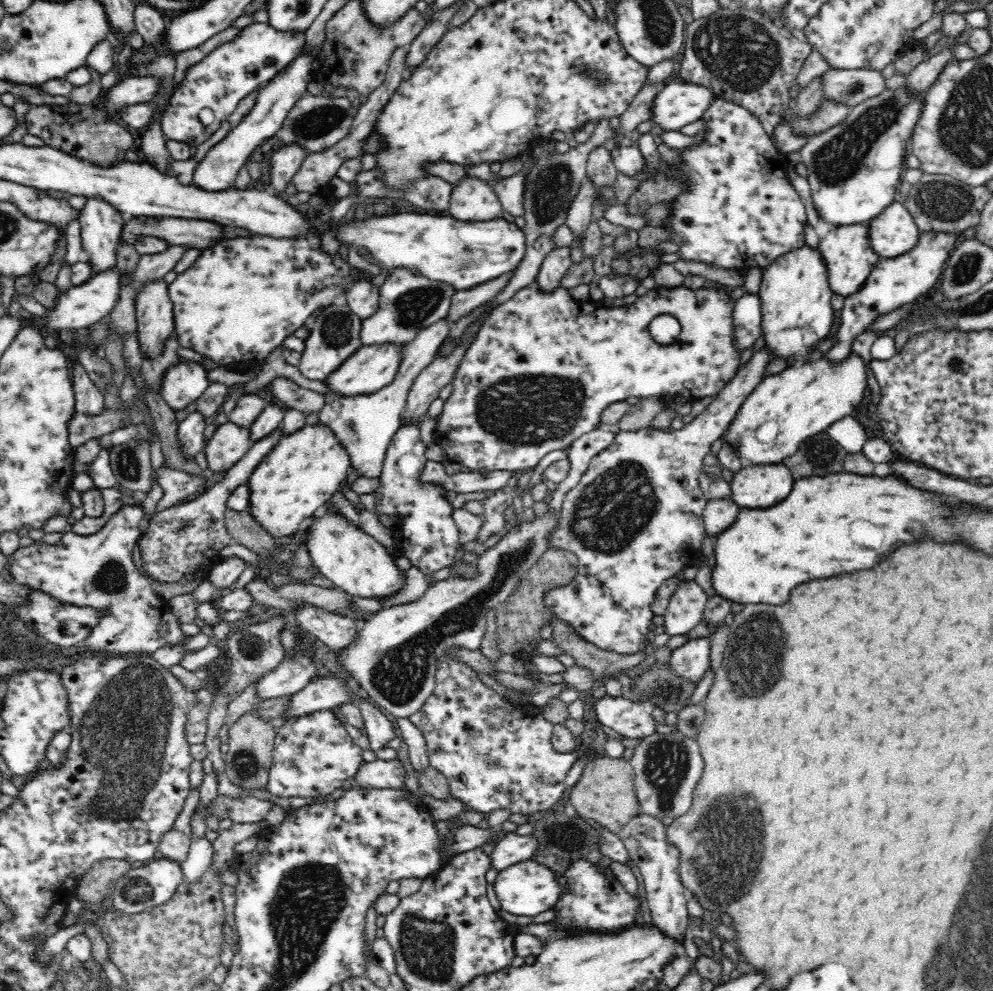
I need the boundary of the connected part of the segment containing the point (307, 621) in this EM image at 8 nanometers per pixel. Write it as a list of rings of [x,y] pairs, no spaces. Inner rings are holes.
[[[307,602],[294,606],[295,621],[308,634],[314,634],[334,652],[344,650],[356,638],[359,624],[351,616],[328,612]]]

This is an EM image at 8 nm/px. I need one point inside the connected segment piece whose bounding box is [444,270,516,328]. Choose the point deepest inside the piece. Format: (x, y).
(463, 303)

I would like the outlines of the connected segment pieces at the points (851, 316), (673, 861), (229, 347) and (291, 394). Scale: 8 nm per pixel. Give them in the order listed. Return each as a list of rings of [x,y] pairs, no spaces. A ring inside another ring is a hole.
[[[922,231],[918,243],[908,252],[894,258],[879,258],[877,266],[872,270],[863,288],[845,298],[842,312],[840,312],[842,323],[835,337],[836,343],[823,354],[824,359],[832,363],[845,361],[854,353],[852,346],[855,339],[870,330],[880,317],[928,295],[928,292],[938,284],[938,278],[941,277],[942,269],[946,266],[945,262],[951,252],[965,236],[963,232]]]
[[[640,813],[632,822],[628,822],[618,835],[624,841],[629,857],[636,862],[640,869],[654,926],[660,929],[660,933],[666,937],[674,939],[676,948],[681,949],[679,953],[683,953],[684,937],[690,921],[687,911],[689,894],[682,885],[680,874],[678,874],[680,851],[666,841],[666,830],[667,828],[664,827],[661,820]]]
[[[308,234],[308,236],[298,238],[298,240],[276,240],[268,236],[253,235],[250,236],[250,238],[236,237],[232,238],[232,240],[220,240],[210,248],[202,250],[201,254],[194,261],[194,264],[192,264],[188,270],[182,272],[182,274],[178,274],[177,278],[171,284],[167,285],[168,296],[170,297],[170,301],[172,301],[172,308],[174,311],[173,334],[177,337],[181,353],[198,360],[212,360],[212,362],[216,364],[216,367],[220,368],[242,372],[253,370],[256,366],[262,365],[275,349],[281,347],[286,337],[293,334],[301,326],[304,326],[306,319],[316,308],[330,305],[330,302],[332,302],[338,294],[345,294],[347,287],[351,286],[354,282],[368,281],[370,277],[375,276],[373,271],[369,271],[366,266],[358,262],[351,268],[351,266],[348,266],[346,261],[342,260],[338,255],[332,258],[332,256],[322,254],[322,252],[320,252],[320,242],[321,238],[317,238],[315,234]],[[355,272],[360,275],[359,278],[353,278]]]
[[[275,378],[271,382],[272,396],[284,402],[290,409],[296,409],[306,417],[310,414],[318,415],[323,409],[325,395],[307,388],[288,379]]]

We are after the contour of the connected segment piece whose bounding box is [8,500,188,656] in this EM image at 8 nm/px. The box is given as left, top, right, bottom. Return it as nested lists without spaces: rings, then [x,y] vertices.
[[[142,501],[124,504],[116,514],[112,514],[106,524],[94,534],[80,536],[72,530],[62,534],[61,541],[55,545],[41,545],[38,542],[26,548],[19,548],[10,560],[8,575],[11,581],[41,590],[66,605],[92,607],[98,611],[98,622],[90,630],[80,645],[83,652],[98,653],[110,656],[144,654],[152,655],[159,648],[168,645],[183,645],[187,636],[180,628],[181,622],[171,611],[168,599],[155,593],[152,580],[143,574],[134,563],[134,545],[142,534],[140,522],[144,517]]]

